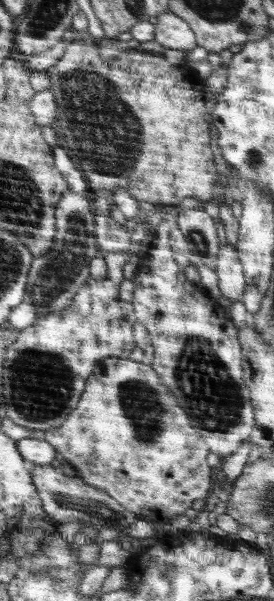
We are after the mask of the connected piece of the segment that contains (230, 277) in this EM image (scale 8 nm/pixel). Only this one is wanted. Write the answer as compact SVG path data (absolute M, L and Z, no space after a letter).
M227 242L213 261L221 294L232 303L242 300L246 283L237 249Z

